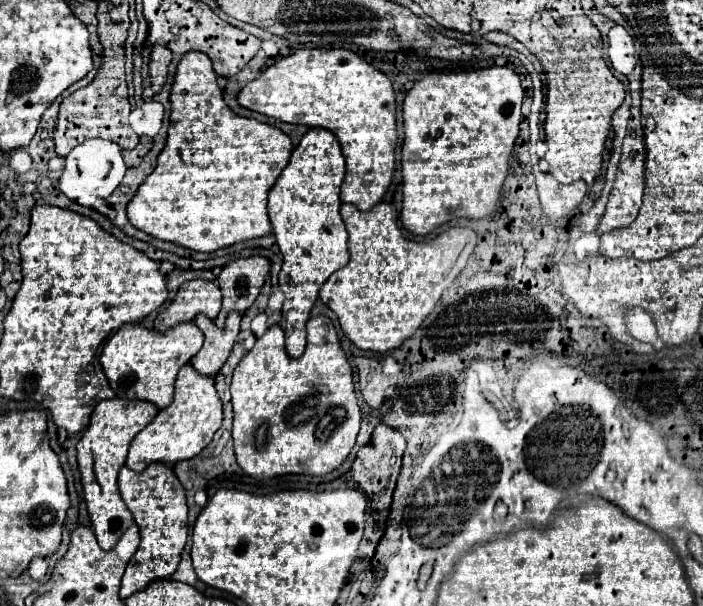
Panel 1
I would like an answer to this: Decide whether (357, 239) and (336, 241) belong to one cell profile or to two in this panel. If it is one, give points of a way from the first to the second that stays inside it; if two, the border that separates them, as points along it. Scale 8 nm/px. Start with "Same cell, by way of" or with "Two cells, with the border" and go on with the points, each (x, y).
Two cells, with the border (319, 299), (319, 291), (324, 282), (327, 282), (336, 270), (343, 268), (350, 261), (346, 225), (342, 220), (340, 212), (343, 203)

